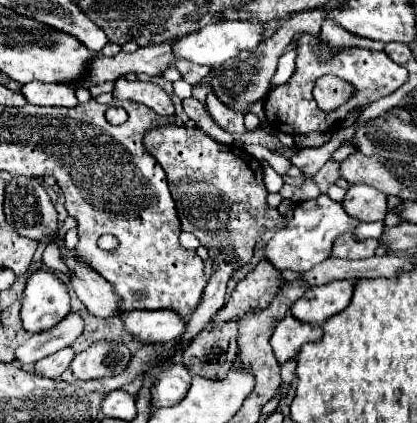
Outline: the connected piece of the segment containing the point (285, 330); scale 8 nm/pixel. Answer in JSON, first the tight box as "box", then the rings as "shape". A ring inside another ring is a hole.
{"box":[270,313,322,365],"shape":[[[290,313],[276,325],[274,335],[270,337],[270,345],[276,353],[276,359],[280,365],[294,359],[304,343],[322,339],[322,327],[320,325],[302,325],[290,317]]]}

